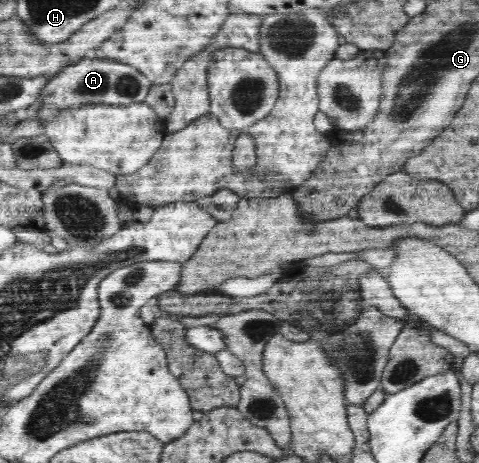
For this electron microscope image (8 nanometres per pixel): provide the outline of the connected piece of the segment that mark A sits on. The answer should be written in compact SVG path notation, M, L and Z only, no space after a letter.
M84 57L75 64L69 64L60 72L51 75L46 87L38 93L38 97L41 97L41 105L38 109L37 119L40 123L44 123L60 110L65 110L66 108L75 110L86 104L130 105L131 103L142 103L145 101L152 84L140 70L126 63L111 59Z

